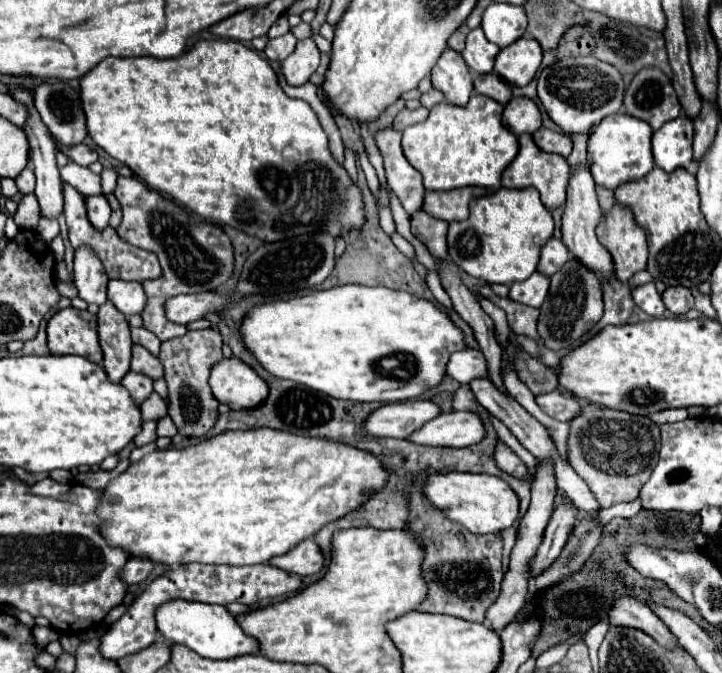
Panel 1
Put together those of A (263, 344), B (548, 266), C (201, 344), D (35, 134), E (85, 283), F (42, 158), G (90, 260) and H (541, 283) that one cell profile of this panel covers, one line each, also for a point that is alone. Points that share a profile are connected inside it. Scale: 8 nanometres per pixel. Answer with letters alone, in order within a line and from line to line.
A
B
C
D F
E G
H

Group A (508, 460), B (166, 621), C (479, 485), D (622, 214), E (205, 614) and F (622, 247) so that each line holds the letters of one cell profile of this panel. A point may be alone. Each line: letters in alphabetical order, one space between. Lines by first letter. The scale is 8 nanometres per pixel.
A
B E
C
D F

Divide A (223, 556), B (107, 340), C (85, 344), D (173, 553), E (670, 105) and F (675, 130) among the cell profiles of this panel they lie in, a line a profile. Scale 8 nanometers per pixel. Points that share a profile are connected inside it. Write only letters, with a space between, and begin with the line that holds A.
A D
B
C
E
F

